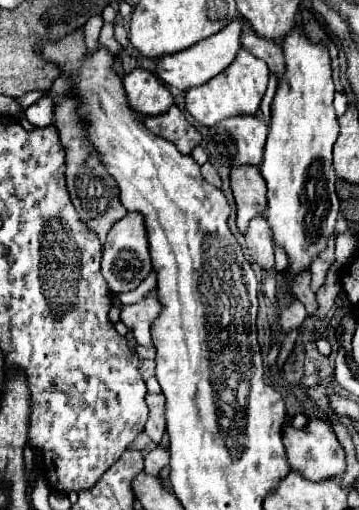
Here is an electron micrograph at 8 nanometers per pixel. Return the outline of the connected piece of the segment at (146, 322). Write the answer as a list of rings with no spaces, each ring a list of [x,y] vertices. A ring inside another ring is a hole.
[[[143,297],[139,303],[125,305],[121,309],[121,321],[129,327],[139,345],[153,347],[151,325],[159,317],[161,307],[163,305],[157,301],[157,297]]]

